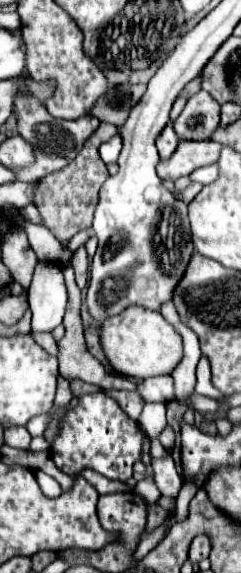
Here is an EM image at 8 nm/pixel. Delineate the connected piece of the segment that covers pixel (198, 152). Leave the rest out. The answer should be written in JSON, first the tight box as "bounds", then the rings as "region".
{"bounds":[158,141,222,181],"region":[[[180,141],[174,155],[158,163],[158,177],[176,181],[182,175],[190,175],[198,167],[216,163],[220,149],[222,145],[214,141]]]}

